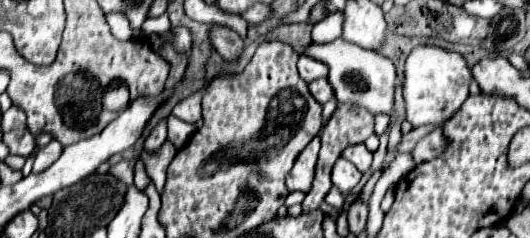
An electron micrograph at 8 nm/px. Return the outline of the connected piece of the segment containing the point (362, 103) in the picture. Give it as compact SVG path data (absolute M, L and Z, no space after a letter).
M342 38L328 42L328 44L308 44L304 48L306 56L312 56L320 62L324 62L330 68L328 82L336 90L336 98L342 104L350 104L356 108L366 108L368 112L389 113L392 134L389 136L388 148L396 148L402 137L401 123L393 120L394 113L394 86L396 86L396 68L390 58L374 52L360 48L352 42L346 42Z

